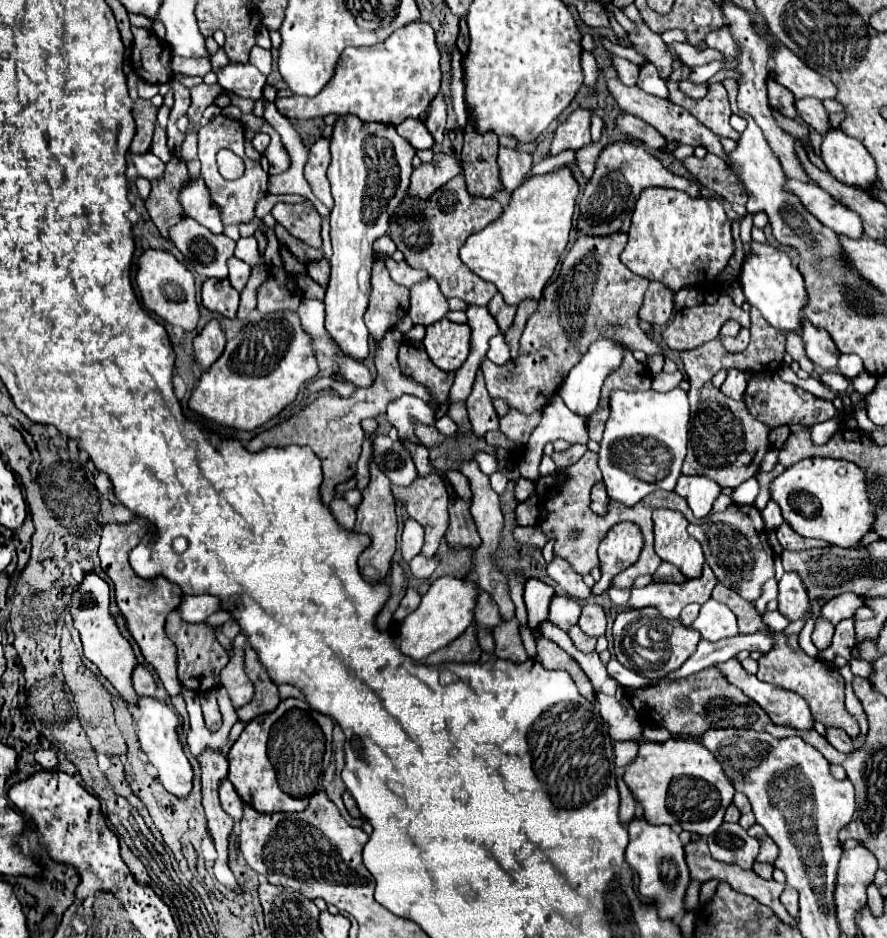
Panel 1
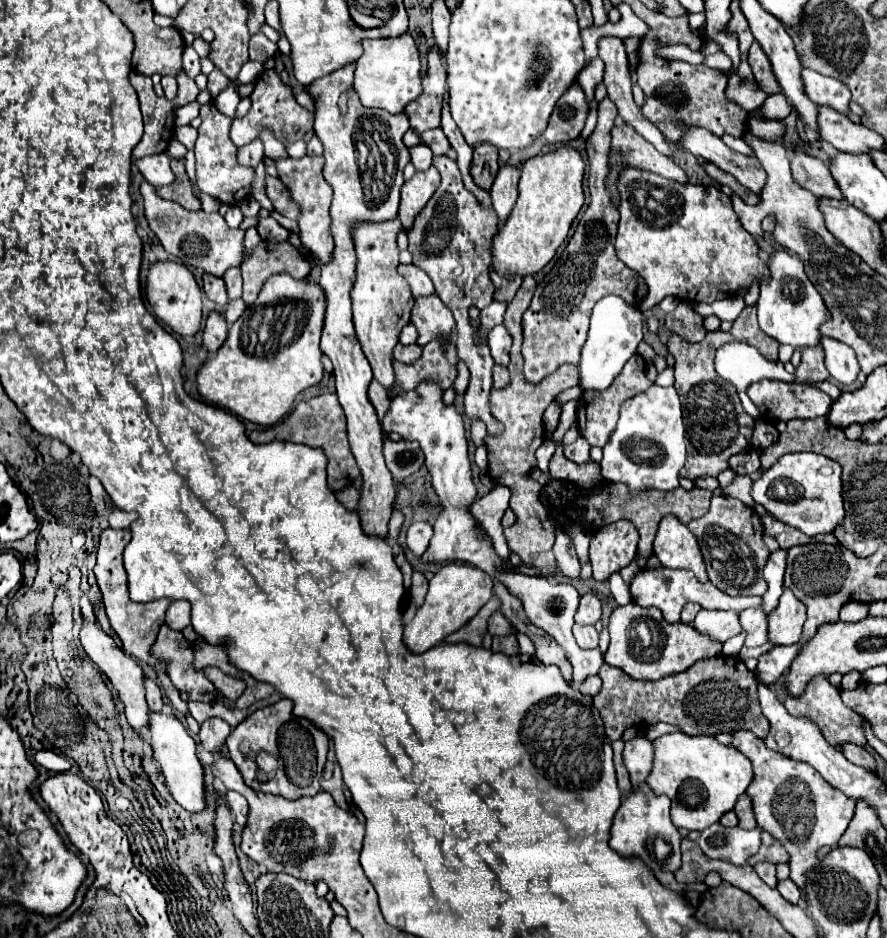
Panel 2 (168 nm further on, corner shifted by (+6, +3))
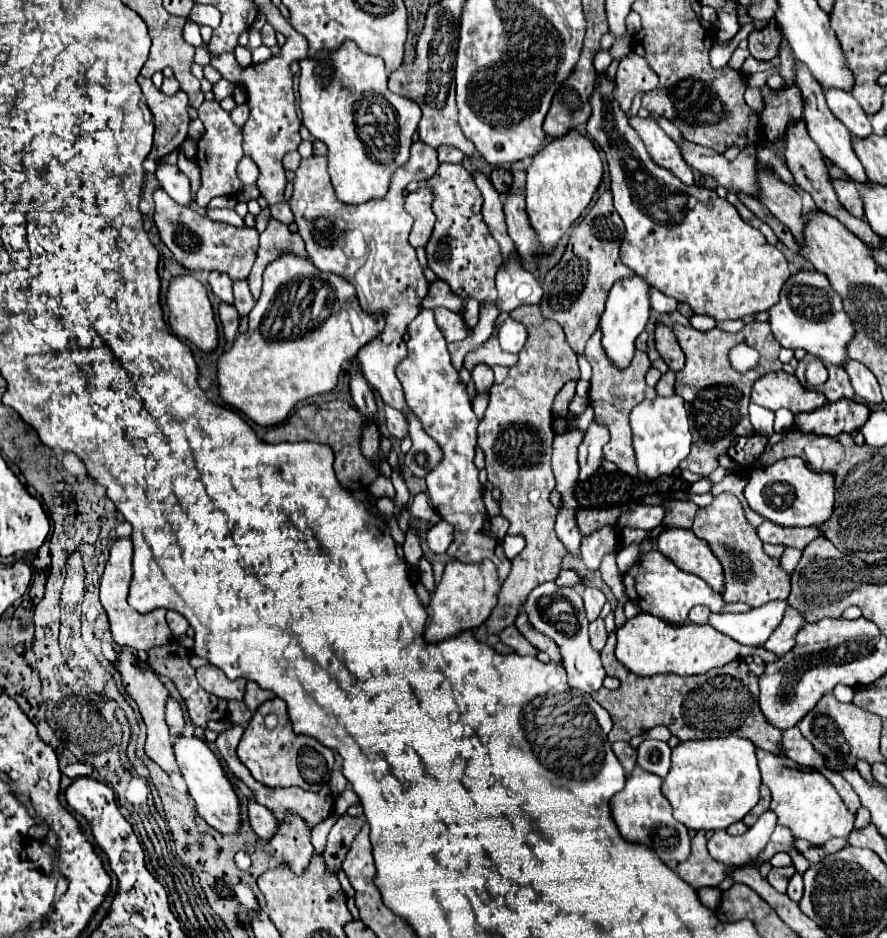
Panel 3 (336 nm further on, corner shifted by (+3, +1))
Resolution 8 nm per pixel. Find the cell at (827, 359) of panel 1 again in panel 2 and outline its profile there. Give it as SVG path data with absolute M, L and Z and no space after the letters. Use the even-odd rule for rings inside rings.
M822 338L822 348L826 352L826 368L830 370L830 376L844 386L856 382L860 364L852 348L834 338Z

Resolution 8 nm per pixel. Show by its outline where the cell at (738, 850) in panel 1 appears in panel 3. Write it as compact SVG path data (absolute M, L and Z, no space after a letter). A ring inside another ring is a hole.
M771 810L761 814L761 818L741 836L731 836L727 830L717 830L707 842L709 854L713 860L723 862L727 866L743 866L755 860L769 842L777 818Z

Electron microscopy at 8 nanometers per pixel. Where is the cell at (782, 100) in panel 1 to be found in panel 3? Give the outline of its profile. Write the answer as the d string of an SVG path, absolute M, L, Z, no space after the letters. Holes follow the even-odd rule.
M771 20L763 30L753 30L747 40L749 40L749 52L753 58L771 62L773 58L779 56L779 46L783 36L779 34L779 30Z

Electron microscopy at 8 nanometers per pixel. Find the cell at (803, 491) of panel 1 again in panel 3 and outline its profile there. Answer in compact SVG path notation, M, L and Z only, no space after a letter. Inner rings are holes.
M803 458L779 460L771 466L753 466L745 488L749 506L765 520L779 526L821 526L833 514L835 476L831 472L815 472Z

